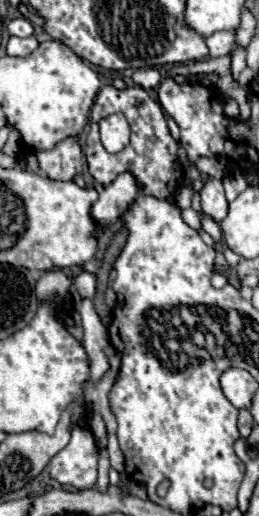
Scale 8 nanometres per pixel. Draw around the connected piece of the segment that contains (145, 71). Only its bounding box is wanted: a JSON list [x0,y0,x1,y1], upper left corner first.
[131,68,161,90]

